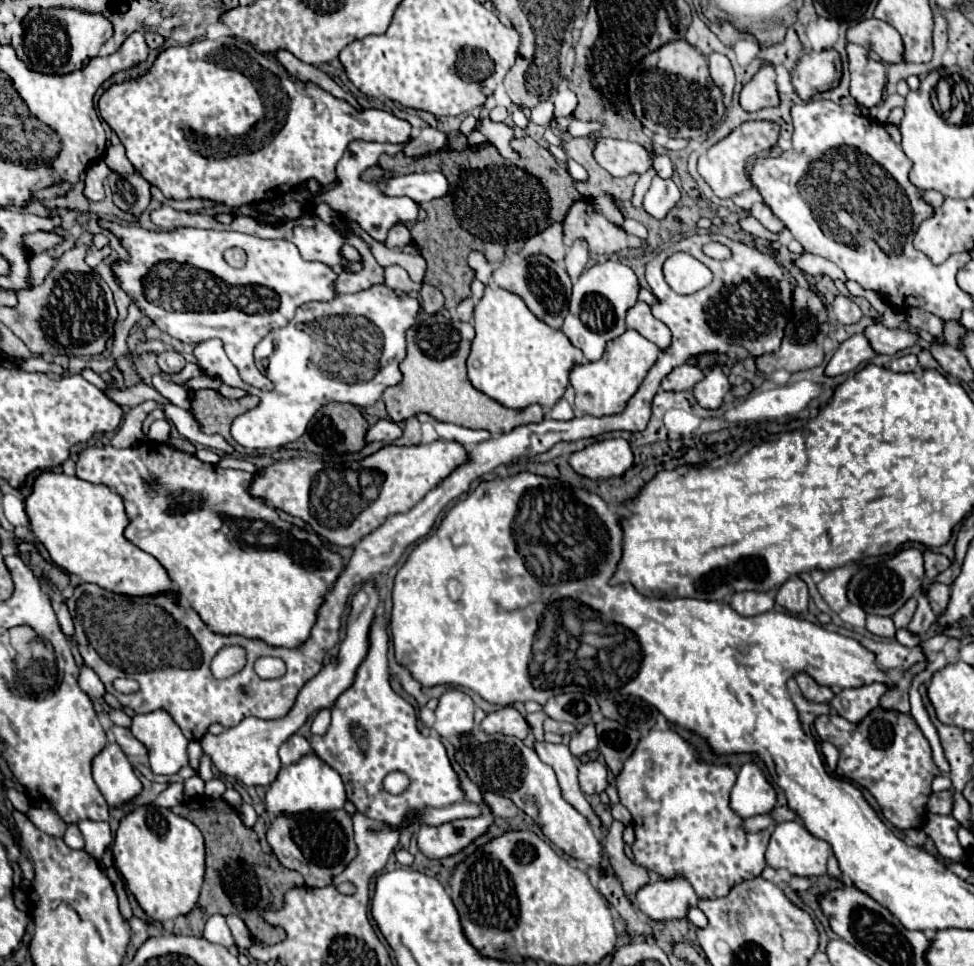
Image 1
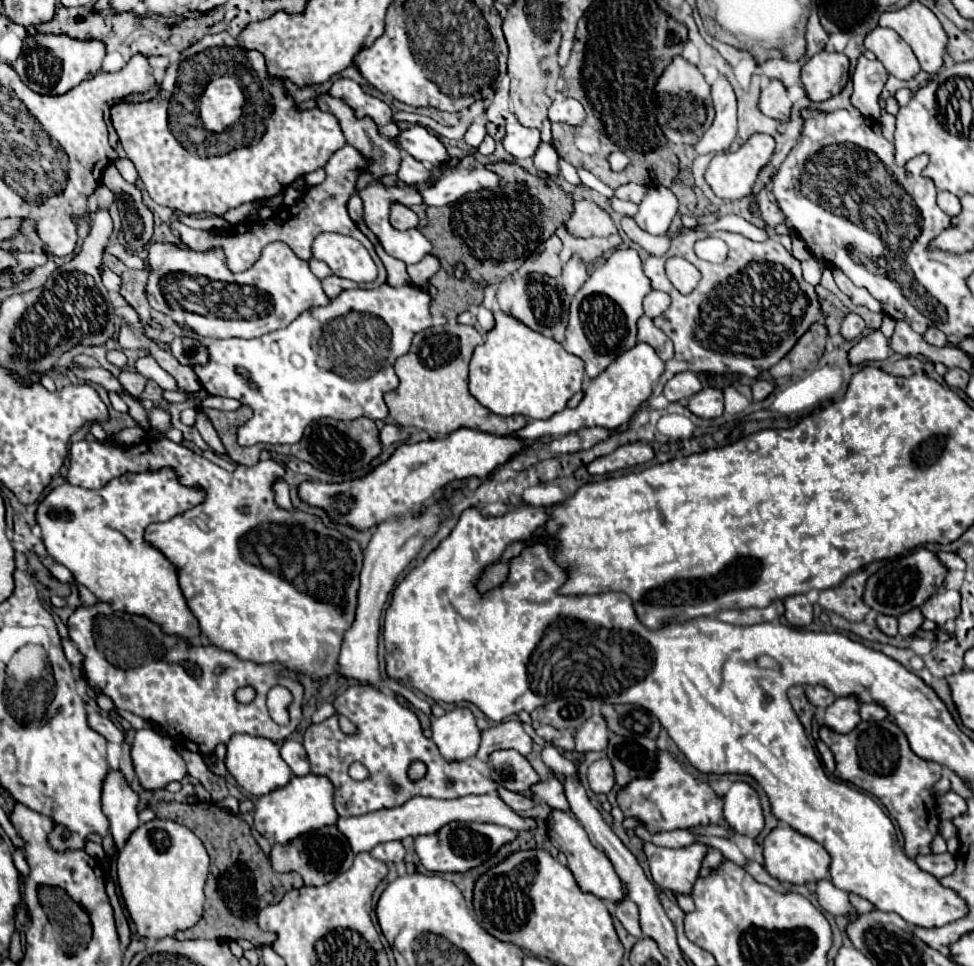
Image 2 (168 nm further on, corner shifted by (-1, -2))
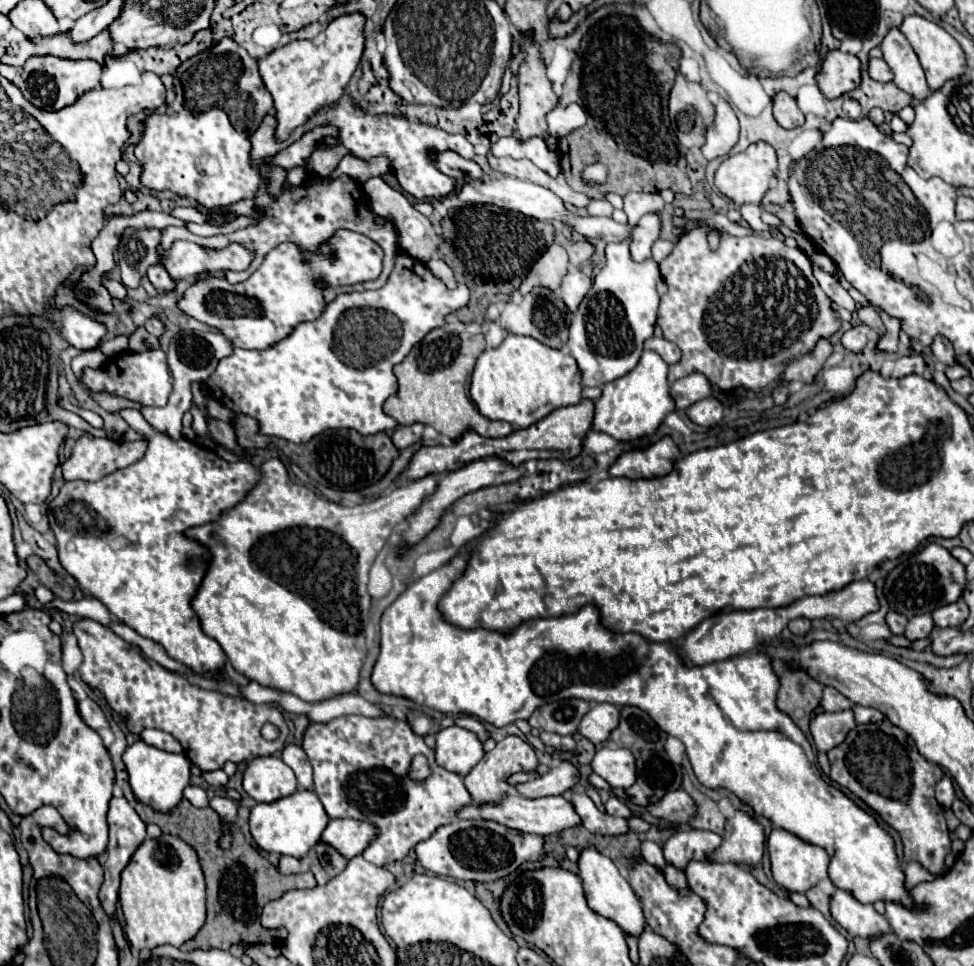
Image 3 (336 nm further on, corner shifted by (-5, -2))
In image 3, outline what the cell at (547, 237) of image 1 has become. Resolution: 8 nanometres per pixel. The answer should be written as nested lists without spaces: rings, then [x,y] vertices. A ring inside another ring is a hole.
[[[552,243],[546,253],[538,259],[538,263],[532,267],[528,277],[522,281],[520,291],[528,293],[534,287],[548,287],[548,289],[558,289],[562,277],[566,275],[568,269],[568,253],[562,245]]]

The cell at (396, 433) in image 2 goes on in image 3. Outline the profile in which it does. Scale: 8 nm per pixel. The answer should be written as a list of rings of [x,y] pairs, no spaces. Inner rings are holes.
[[[414,423],[414,425],[408,425],[408,427],[396,427],[392,441],[398,449],[404,449],[404,447],[418,443],[422,439],[422,431],[424,431],[422,423]]]

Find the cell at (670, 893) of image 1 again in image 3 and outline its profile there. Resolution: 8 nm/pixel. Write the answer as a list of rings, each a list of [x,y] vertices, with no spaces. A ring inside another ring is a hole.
[[[690,829],[678,831],[664,843],[664,859],[678,869],[686,869],[688,861],[702,861],[710,851],[720,847],[722,837],[714,831]]]

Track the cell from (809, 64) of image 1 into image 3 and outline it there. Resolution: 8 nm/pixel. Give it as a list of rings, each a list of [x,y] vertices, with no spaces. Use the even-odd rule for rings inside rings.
[[[830,51],[824,61],[822,69],[816,75],[816,83],[820,91],[828,99],[836,99],[860,85],[862,79],[862,63],[856,55],[848,55],[842,51]]]

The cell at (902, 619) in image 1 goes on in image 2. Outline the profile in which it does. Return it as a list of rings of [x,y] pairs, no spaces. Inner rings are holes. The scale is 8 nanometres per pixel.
[[[916,607],[916,609],[912,609],[912,611],[904,613],[904,615],[900,615],[898,621],[900,621],[900,635],[902,635],[902,637],[908,637],[908,635],[912,635],[914,631],[920,629],[924,617],[922,617],[920,609]]]

